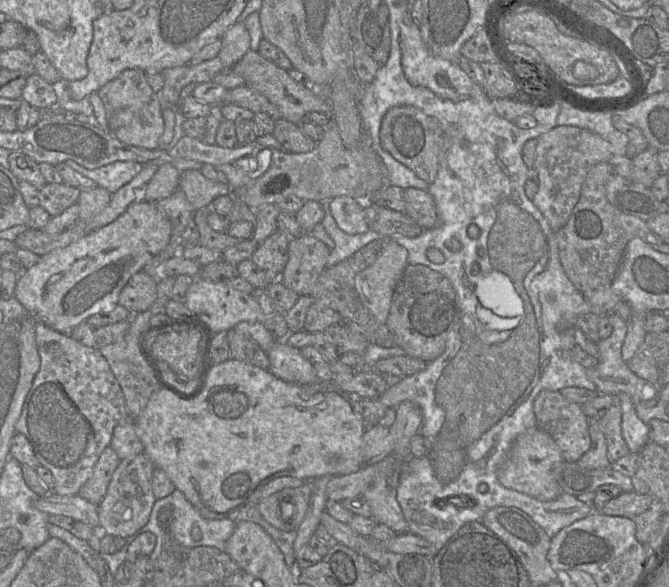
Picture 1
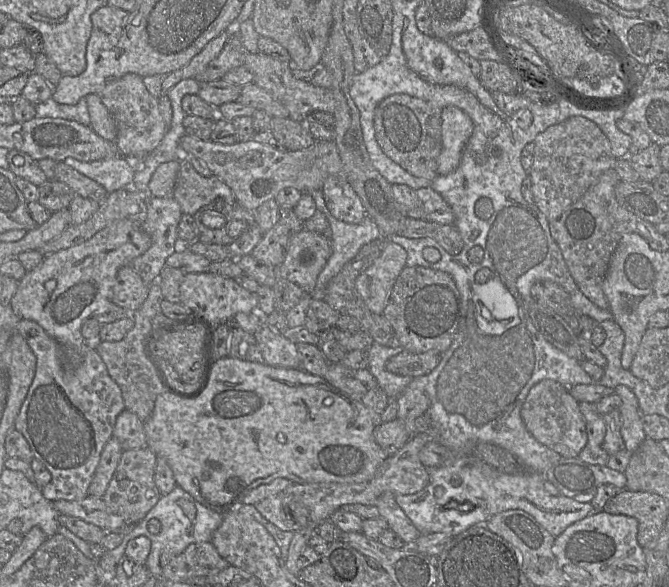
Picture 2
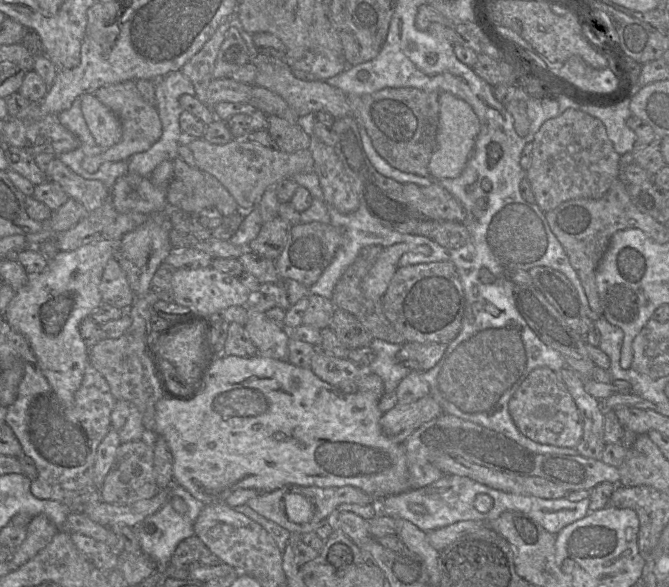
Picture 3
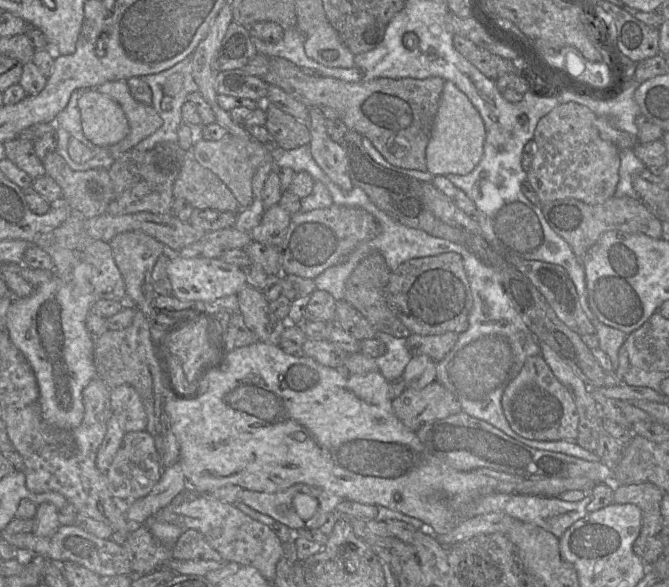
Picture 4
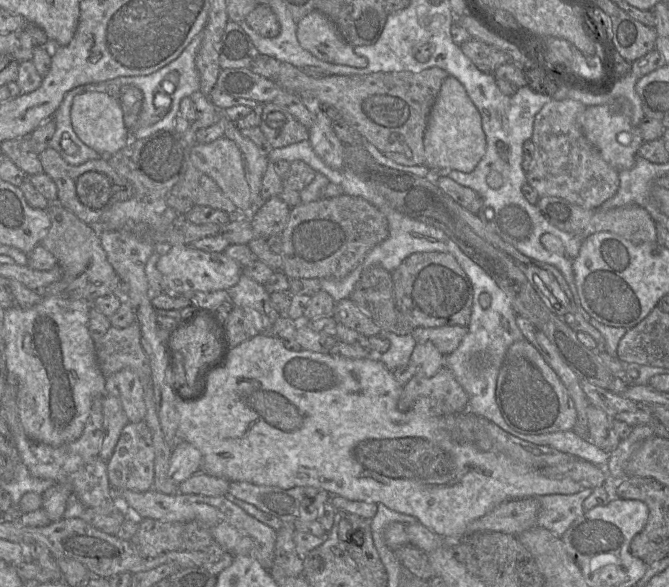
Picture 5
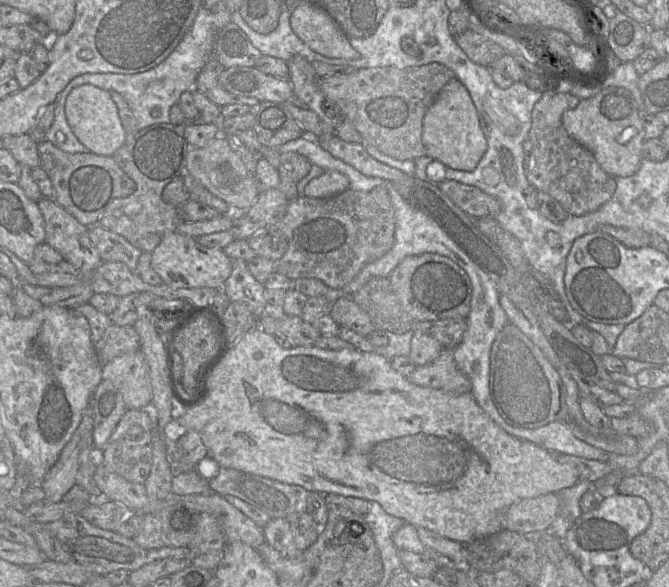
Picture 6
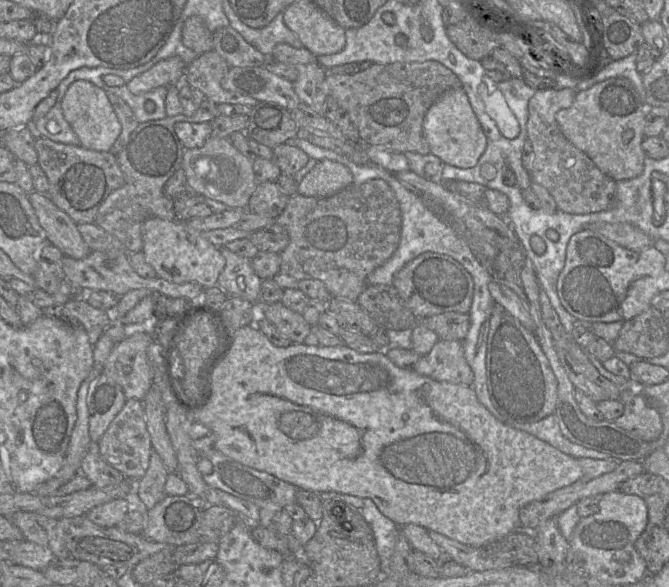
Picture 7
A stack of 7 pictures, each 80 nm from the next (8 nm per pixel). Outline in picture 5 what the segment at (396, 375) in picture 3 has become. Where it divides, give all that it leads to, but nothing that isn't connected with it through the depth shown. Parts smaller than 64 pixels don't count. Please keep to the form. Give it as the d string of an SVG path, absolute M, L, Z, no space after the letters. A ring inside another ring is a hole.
M381 330L380 334L389 340L390 347L384 353L374 350L368 351L371 359L381 361L390 371L407 365L416 345L412 334L400 336L385 330Z

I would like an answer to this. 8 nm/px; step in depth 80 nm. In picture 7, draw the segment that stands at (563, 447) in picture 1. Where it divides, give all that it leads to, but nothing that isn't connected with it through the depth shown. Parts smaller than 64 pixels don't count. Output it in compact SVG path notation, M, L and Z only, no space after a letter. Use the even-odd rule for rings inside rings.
M497 303L492 309L487 337L486 385L495 411L506 420L518 423L534 423L555 411L558 398L558 382L534 332L525 328L518 319Z

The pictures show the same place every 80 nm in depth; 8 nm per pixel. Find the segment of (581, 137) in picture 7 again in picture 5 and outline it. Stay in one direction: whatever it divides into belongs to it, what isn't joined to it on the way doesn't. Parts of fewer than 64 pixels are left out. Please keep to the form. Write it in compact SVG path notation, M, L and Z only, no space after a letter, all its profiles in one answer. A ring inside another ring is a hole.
M618 97L603 105L588 106L580 116L580 126L586 138L618 172L634 166L638 150L644 143L639 126L632 126L631 119L632 105L625 97Z

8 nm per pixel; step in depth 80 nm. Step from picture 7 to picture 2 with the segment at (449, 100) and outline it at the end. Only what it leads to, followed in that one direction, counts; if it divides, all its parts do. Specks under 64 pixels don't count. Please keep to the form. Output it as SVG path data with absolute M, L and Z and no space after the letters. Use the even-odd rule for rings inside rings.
M446 106L441 111L441 129L442 149L438 158L437 173L447 175L458 167L474 125L463 110Z

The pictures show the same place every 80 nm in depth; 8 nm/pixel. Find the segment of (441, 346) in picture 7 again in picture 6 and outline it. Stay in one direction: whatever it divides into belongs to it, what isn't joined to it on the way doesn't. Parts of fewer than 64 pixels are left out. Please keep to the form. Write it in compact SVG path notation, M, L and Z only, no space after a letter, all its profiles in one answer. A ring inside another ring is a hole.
M443 348L431 363L417 366L408 380L418 386L440 389L455 394L471 392L470 380L458 369L453 349Z

